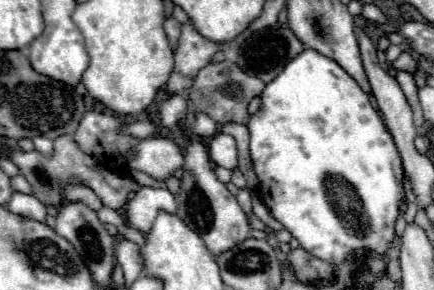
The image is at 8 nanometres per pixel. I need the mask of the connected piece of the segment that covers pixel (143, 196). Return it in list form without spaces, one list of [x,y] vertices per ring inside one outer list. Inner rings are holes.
[[[141,188],[133,200],[127,202],[127,220],[131,226],[135,226],[139,232],[149,232],[155,216],[159,210],[167,210],[167,212],[175,212],[175,196],[165,190],[165,188]]]

